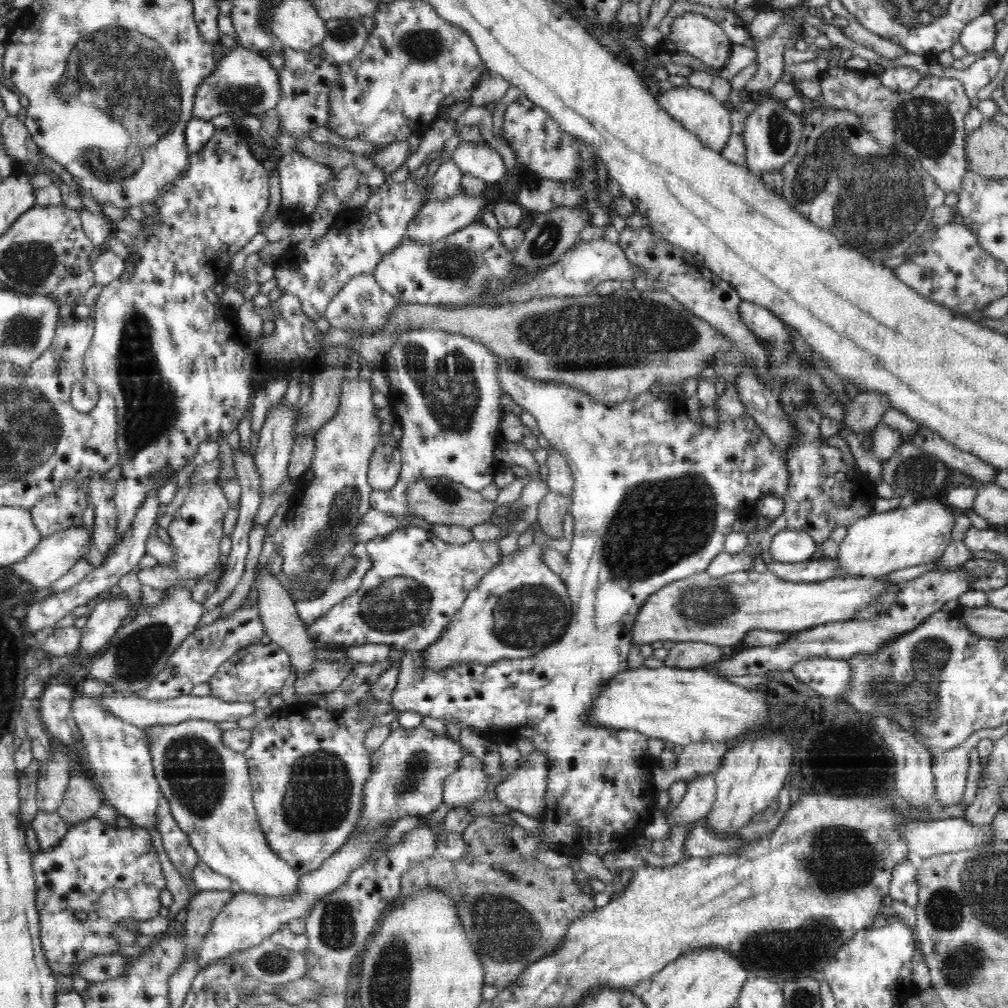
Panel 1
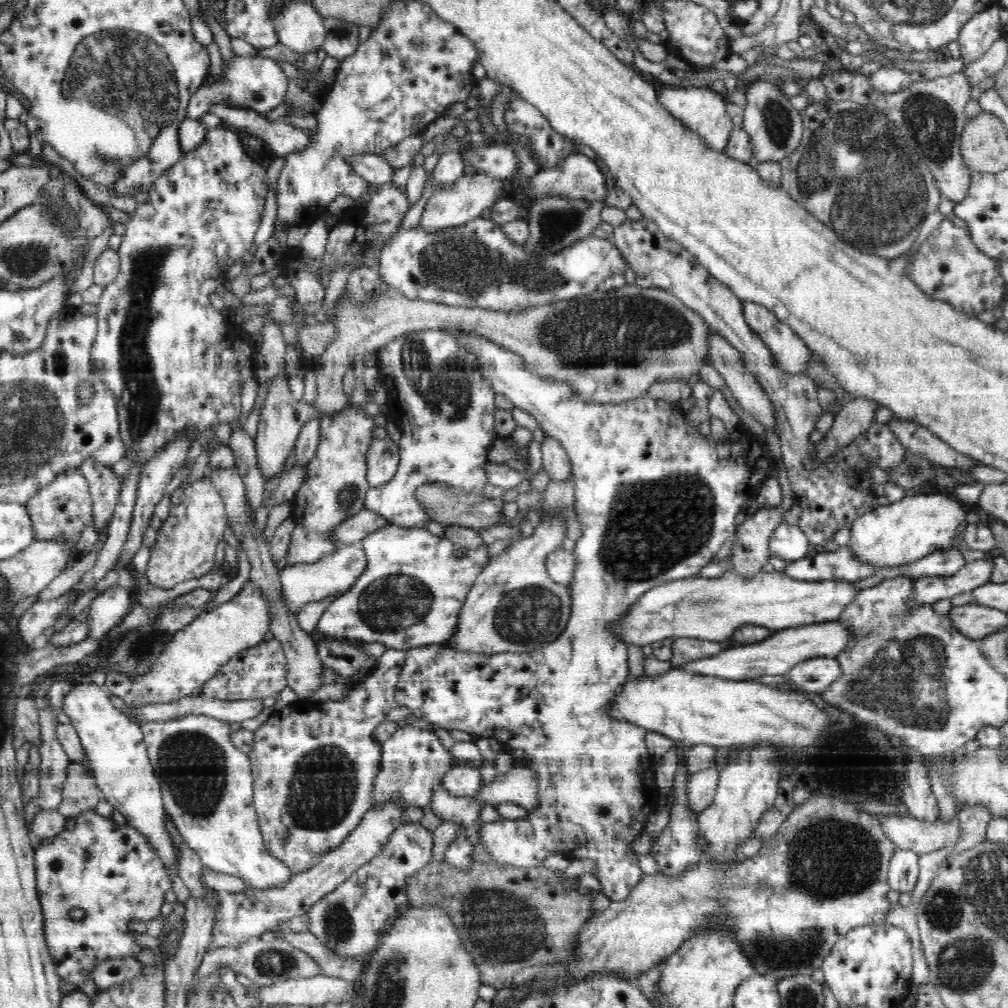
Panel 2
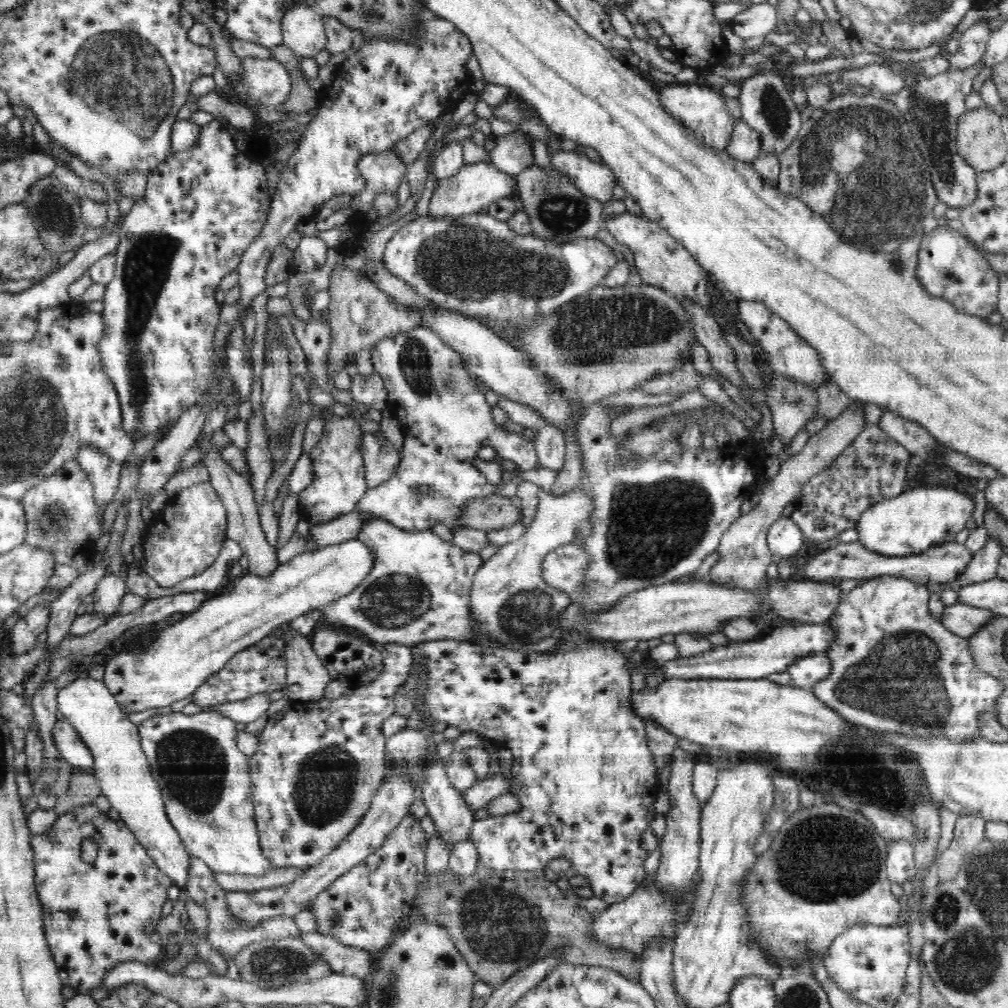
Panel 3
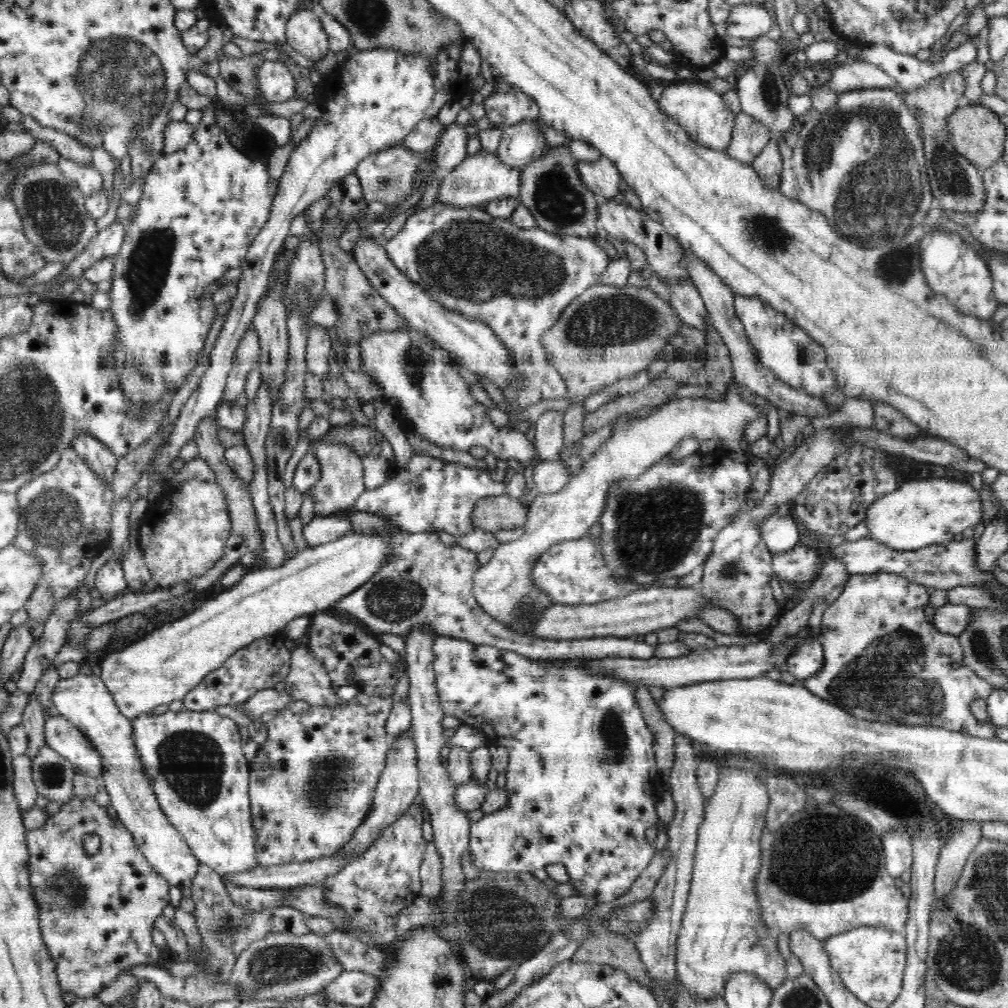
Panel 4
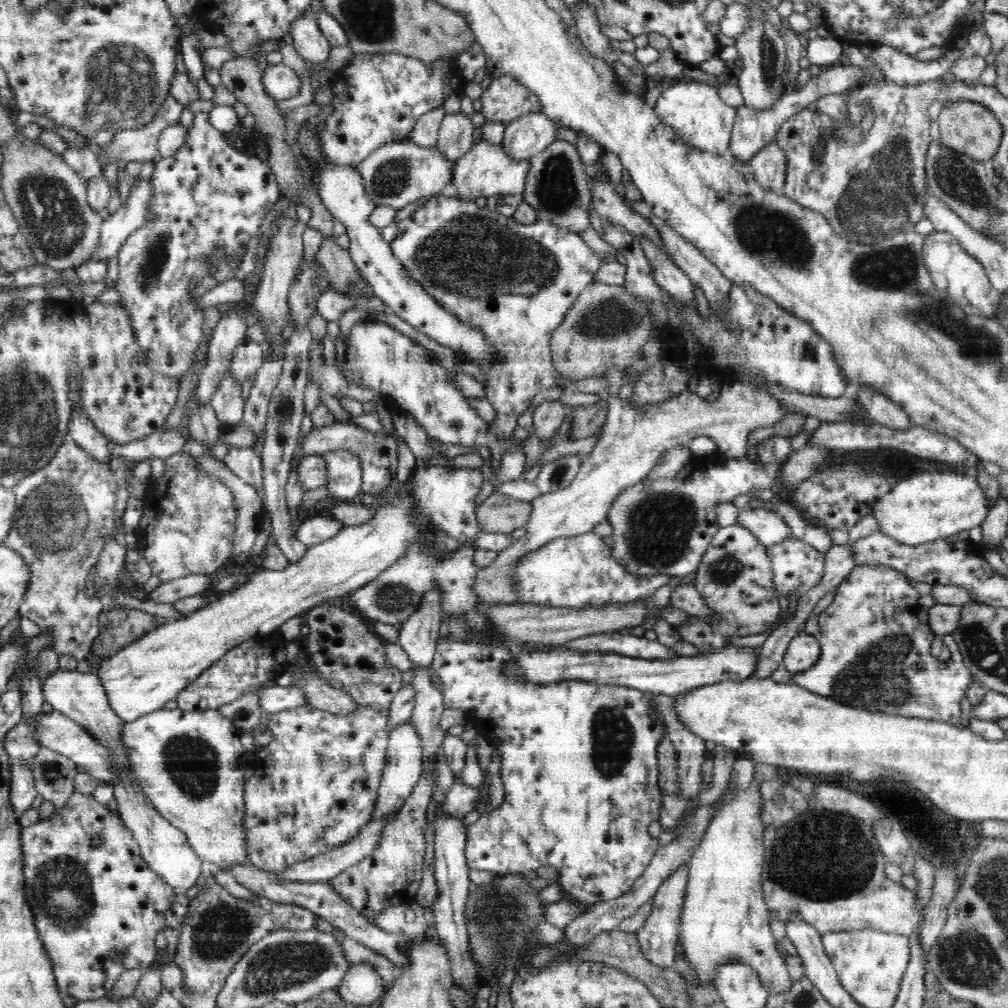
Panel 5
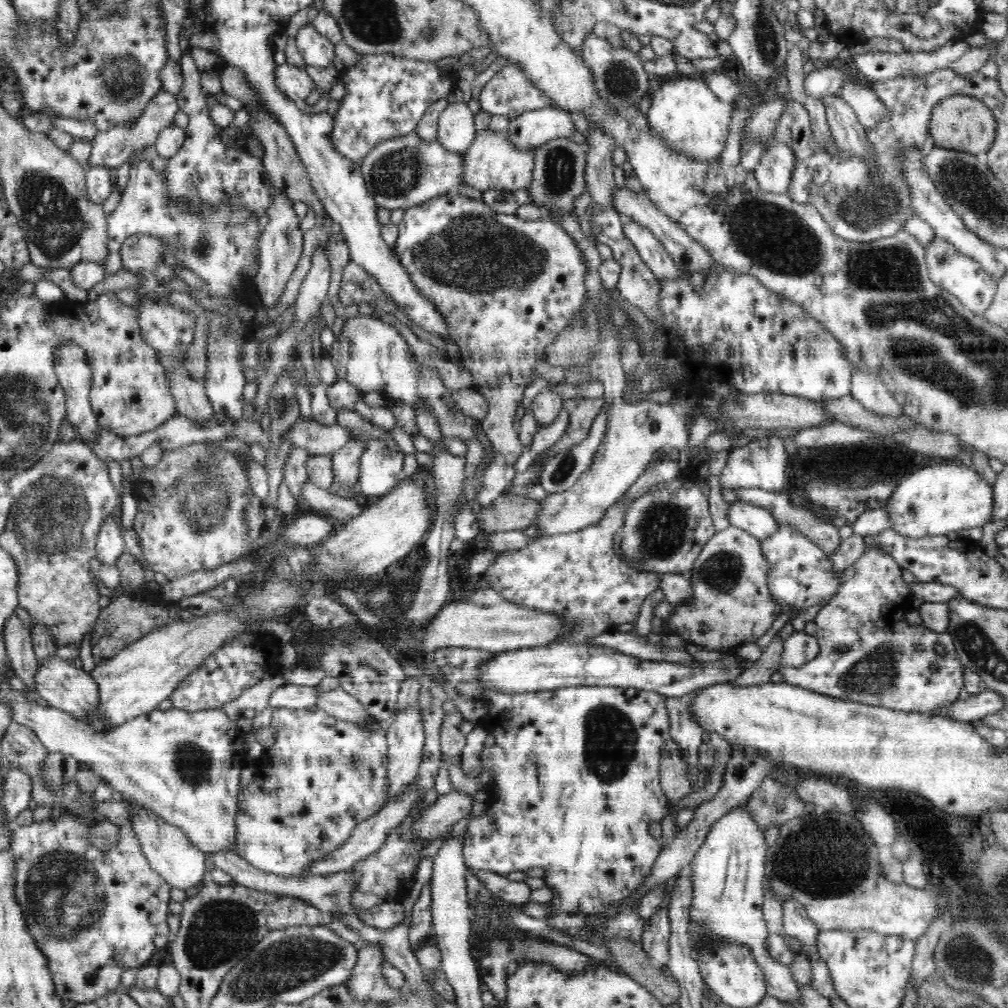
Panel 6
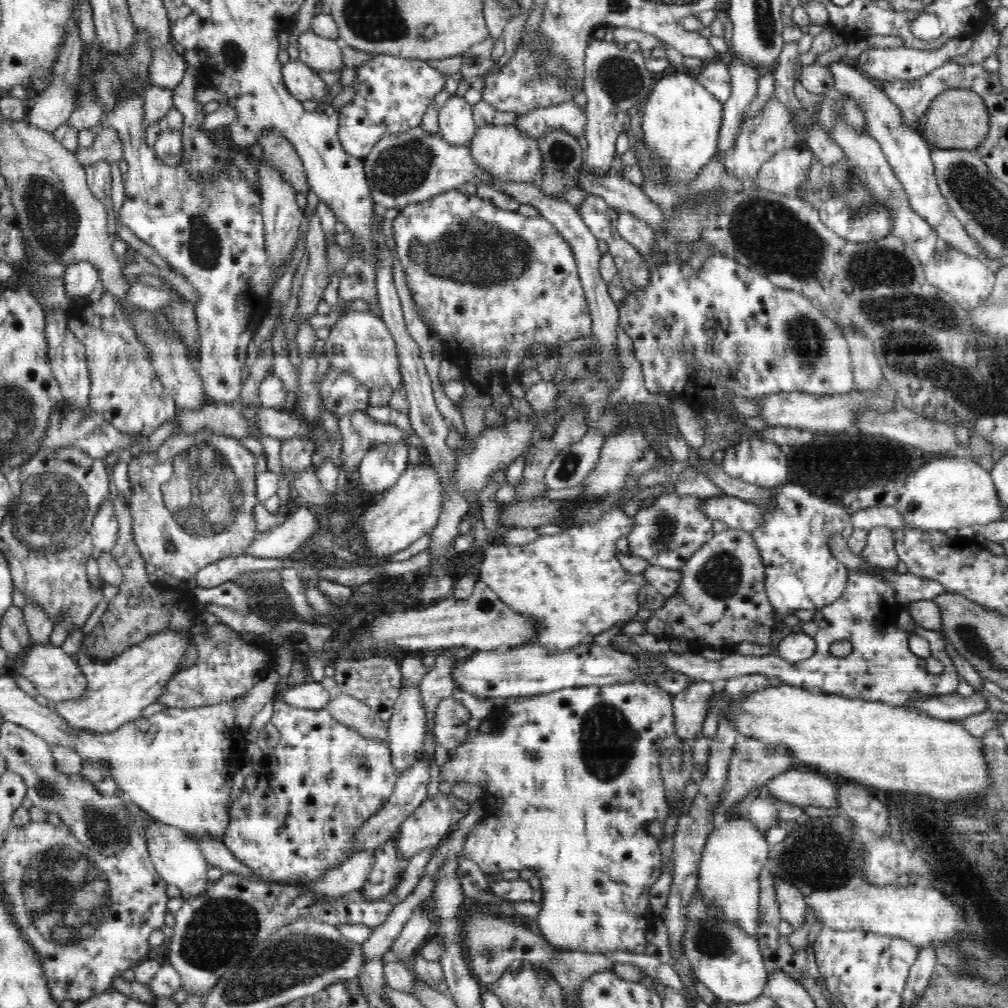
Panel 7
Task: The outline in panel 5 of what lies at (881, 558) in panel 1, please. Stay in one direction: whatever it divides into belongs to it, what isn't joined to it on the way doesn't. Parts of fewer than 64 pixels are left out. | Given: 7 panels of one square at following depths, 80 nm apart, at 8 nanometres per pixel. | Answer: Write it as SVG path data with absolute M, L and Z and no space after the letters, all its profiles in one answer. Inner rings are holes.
M920 472L894 484L891 492L879 500L872 513L880 523L878 531L894 538L894 541L914 546L932 542L938 538L946 539L961 530L981 526L990 510L988 506L989 499L985 491L972 476L958 472Z

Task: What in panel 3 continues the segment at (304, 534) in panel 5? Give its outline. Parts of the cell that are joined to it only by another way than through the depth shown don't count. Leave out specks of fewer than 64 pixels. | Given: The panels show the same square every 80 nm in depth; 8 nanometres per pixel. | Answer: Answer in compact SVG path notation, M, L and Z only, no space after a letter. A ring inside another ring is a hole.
M354 511L330 522L312 525L309 529L309 540L313 540L319 546L325 547L347 540L357 538L359 528L372 516L368 512Z

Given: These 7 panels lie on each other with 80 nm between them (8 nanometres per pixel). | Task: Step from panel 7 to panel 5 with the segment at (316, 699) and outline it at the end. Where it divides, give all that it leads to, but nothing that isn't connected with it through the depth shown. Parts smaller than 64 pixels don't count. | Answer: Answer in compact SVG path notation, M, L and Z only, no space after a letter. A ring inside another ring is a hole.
M276 684L264 688L260 703L262 712L270 714L308 705L304 691L300 687L294 687L294 684L289 686Z

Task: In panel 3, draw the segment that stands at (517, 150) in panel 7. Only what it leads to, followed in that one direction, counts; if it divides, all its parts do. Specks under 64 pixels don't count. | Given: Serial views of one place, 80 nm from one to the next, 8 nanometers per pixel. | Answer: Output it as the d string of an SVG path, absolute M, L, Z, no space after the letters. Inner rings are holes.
M490 161L465 164L460 170L448 178L438 181L429 203L428 219L446 220L446 218L462 218L466 214L479 213L482 208L492 204L499 198L512 196L514 178L492 165Z

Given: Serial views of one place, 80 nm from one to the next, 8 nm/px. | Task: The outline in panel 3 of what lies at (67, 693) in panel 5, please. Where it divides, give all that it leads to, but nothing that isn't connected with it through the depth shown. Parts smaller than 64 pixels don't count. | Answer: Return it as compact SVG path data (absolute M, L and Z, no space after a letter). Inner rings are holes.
M92 677L74 679L58 691L58 710L78 731L78 735L94 757L94 775L121 821L133 832L154 864L179 889L185 888L190 870L190 854L178 831L172 826L162 800L162 792L151 775L149 762L141 749L136 724L122 712L103 680Z

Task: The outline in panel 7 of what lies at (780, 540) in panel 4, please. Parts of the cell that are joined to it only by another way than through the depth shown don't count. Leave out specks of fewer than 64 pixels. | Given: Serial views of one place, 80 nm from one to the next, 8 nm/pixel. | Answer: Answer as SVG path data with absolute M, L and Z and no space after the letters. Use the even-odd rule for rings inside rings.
M734 497L706 498L699 508L710 520L720 520L729 527L745 530L750 534L763 523L761 508Z

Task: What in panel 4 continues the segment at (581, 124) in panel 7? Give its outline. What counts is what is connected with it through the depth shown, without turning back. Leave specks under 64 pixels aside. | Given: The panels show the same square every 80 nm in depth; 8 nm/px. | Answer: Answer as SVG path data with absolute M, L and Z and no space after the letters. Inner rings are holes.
M540 118L523 120L503 128L496 155L508 167L520 169L525 164L538 160L546 144Z

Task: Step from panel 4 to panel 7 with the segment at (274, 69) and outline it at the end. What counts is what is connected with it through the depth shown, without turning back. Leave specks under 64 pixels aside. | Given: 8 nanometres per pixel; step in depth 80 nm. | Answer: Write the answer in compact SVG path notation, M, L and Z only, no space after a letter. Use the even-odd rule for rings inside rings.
M299 59L289 60L283 64L282 77L286 88L296 99L302 102L314 100L319 105L331 102L330 99L326 99L329 89L325 84L324 75L314 71Z

